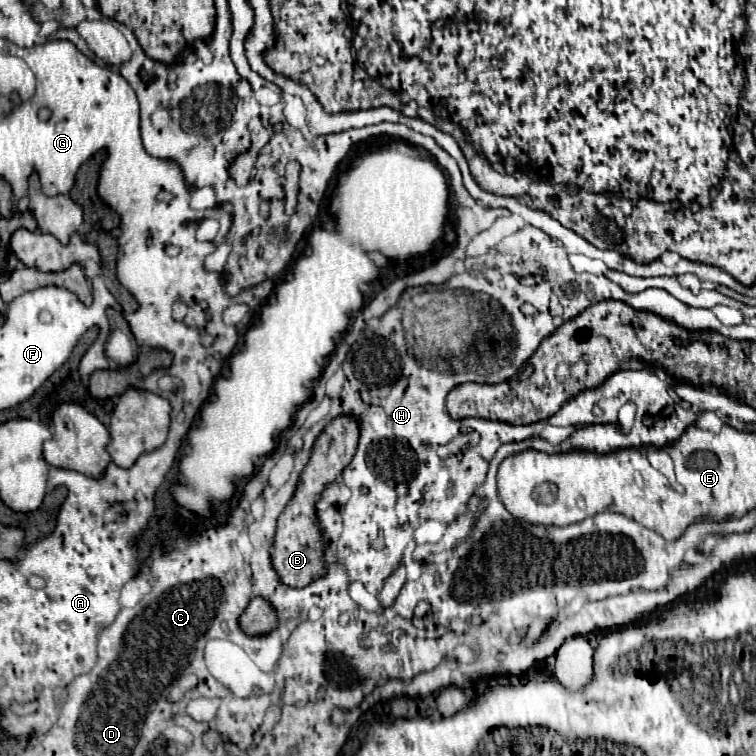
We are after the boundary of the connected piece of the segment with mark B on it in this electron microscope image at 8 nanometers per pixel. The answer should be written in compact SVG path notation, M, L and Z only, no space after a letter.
M338 415L334 417L328 427L320 433L320 437L314 443L312 455L308 465L300 473L300 483L296 487L294 497L286 505L286 509L278 517L278 527L274 535L274 547L272 547L272 567L278 573L278 579L288 587L306 587L314 579L326 575L326 541L324 533L318 527L318 501L322 497L322 491L336 483L352 461L352 455L356 453L356 443L360 439L360 421L352 419L352 415Z

